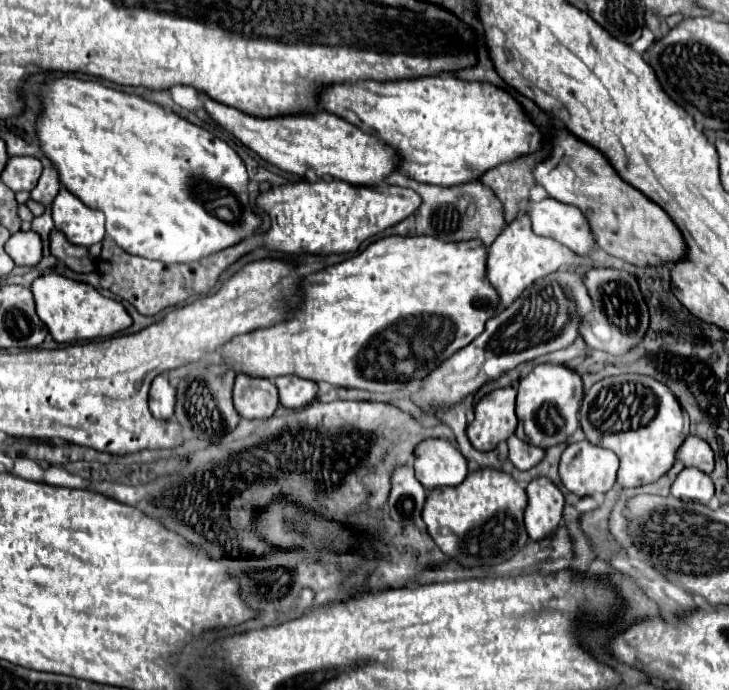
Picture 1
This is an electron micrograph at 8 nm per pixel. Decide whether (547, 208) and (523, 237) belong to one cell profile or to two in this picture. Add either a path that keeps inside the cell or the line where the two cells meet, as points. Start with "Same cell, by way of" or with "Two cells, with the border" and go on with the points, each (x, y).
Two cells, with the border (520, 213), (529, 218), (532, 231), (536, 235), (554, 239), (554, 241), (565, 245), (579, 256), (588, 257)

